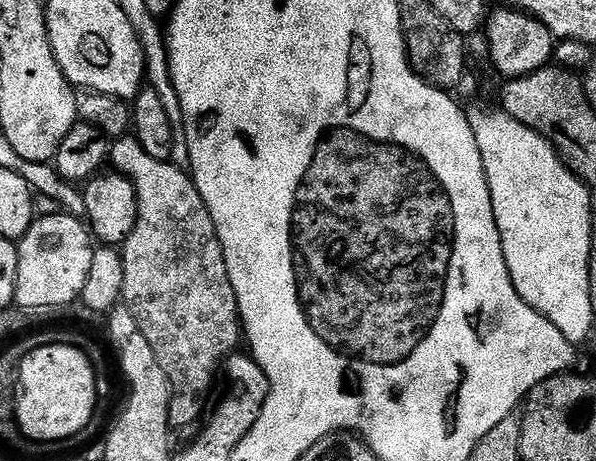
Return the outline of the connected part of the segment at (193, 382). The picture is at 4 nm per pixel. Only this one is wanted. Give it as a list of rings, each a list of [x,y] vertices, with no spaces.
[[[134,136],[114,139],[109,162],[137,188],[137,224],[133,224],[133,232],[129,232],[121,247],[125,264],[123,302],[126,309],[133,312],[137,324],[141,324],[145,340],[149,340],[165,376],[171,381],[173,393],[169,420],[172,427],[191,426],[204,417],[206,394],[214,382],[216,385],[223,363],[241,346],[239,305],[229,280],[225,252],[221,248],[213,216],[209,216],[209,208],[205,208],[205,200],[201,200],[201,192],[197,192],[197,184],[182,165],[149,156]]]

